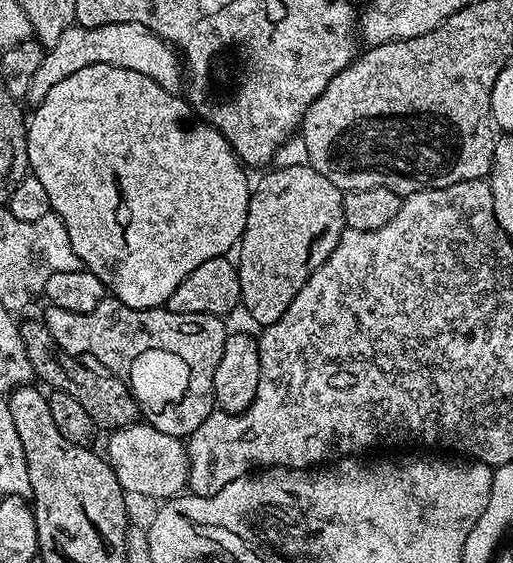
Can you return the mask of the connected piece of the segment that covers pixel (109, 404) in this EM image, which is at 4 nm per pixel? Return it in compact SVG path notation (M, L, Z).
M23 321L19 325L18 334L24 340L28 360L34 369L34 378L39 383L47 382L50 390L68 392L68 396L74 397L88 411L88 416L92 416L95 427L102 429L103 426L106 432L113 432L139 421L138 401L132 396L130 387L115 374L103 372L87 364L81 357L59 350L56 340L52 340L52 332L48 332L45 321Z

